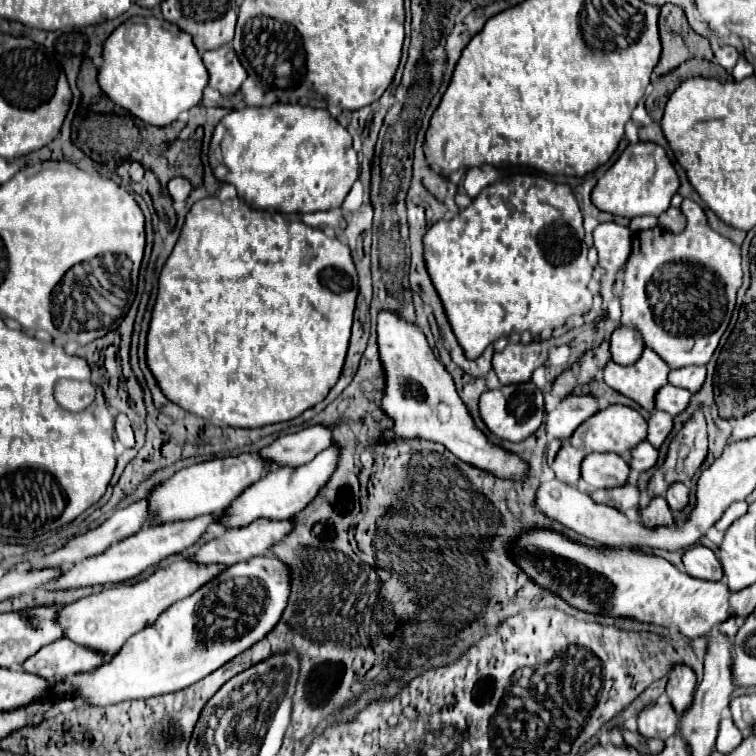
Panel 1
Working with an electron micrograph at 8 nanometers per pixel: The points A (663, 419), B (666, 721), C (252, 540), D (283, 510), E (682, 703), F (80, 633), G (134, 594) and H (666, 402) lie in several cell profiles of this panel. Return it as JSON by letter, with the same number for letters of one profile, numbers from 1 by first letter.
{"A":1,"B":2,"C":3,"D":4,"E":5,"F":6,"G":6,"H":7}

